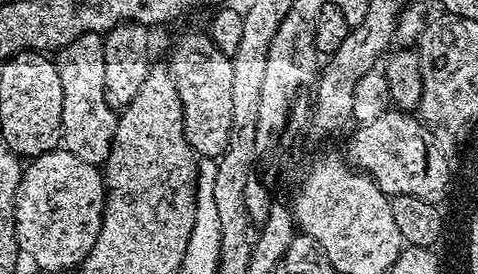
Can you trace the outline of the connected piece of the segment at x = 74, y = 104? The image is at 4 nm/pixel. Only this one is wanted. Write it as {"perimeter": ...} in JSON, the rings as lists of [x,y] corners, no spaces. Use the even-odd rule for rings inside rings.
{"perimeter":[[[97,31],[85,33],[67,47],[59,48],[53,59],[57,77],[61,77],[62,146],[73,153],[73,157],[81,157],[81,161],[96,165],[107,162],[117,118],[117,111],[105,101],[103,38]]]}

